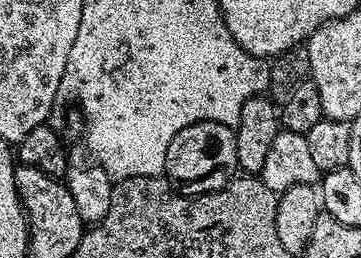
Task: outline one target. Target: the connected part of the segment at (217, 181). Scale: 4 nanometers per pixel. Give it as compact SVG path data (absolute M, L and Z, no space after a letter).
M199 120L182 128L169 142L165 154L165 176L183 195L200 196L225 187L233 178L238 164L236 129L211 120Z

